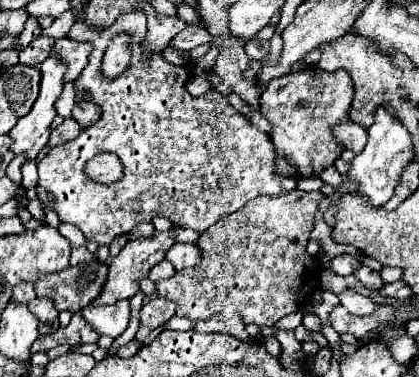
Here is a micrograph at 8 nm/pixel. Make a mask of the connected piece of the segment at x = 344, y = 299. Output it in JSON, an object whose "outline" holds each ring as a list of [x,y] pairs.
{"outline":[[[347,289],[345,293],[341,293],[339,299],[341,299],[341,305],[343,305],[349,313],[353,313],[353,315],[369,315],[369,313],[375,311],[375,307],[377,307],[377,305],[373,303],[373,299],[363,297],[363,295],[359,295],[359,293],[351,291],[351,289]]]}

